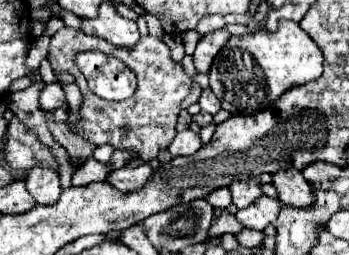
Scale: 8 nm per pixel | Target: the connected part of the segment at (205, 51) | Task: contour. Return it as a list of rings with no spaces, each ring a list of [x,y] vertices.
[[[214,30],[214,32],[208,32],[204,34],[200,40],[198,40],[198,46],[194,50],[194,64],[196,64],[196,70],[200,72],[208,72],[214,56],[218,54],[218,50],[228,42],[230,38],[230,32],[228,30]]]

